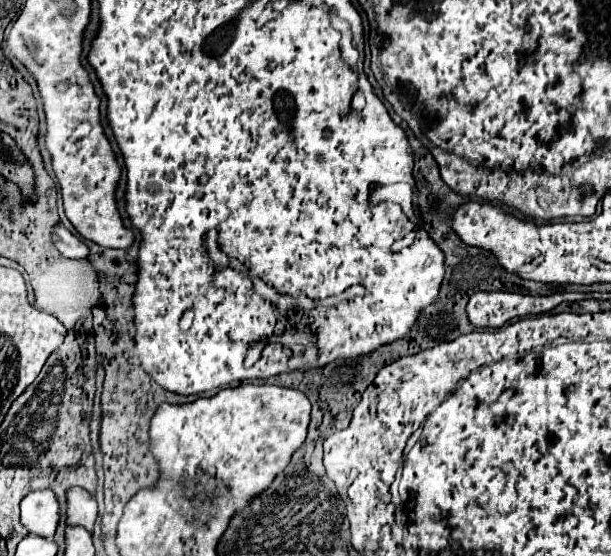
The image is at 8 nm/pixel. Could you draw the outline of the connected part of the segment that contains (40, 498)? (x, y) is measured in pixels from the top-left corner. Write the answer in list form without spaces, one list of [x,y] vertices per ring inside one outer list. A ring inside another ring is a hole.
[[[40,489],[28,493],[20,503],[20,511],[22,511],[22,525],[30,533],[38,533],[46,539],[54,537],[60,521],[60,505],[52,489]]]

